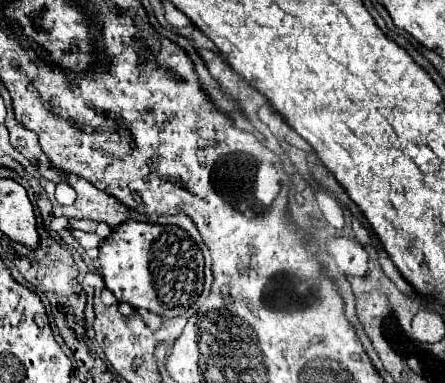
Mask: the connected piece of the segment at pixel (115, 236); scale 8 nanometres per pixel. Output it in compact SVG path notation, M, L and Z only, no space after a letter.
M128 219L102 241L98 271L118 303L146 309L164 319L184 315L200 297L204 283L204 257L196 241L176 225L152 225Z

